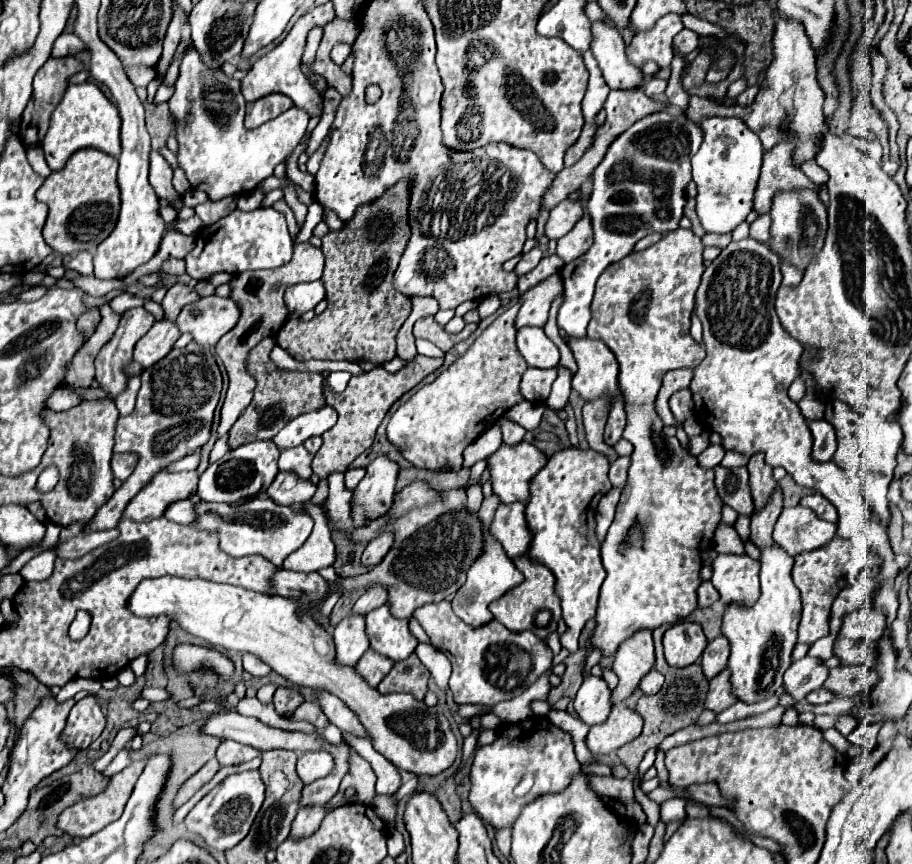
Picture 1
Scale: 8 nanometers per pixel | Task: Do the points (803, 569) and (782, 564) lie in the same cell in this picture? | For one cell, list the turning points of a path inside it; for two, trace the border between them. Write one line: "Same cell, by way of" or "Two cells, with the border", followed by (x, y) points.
Two cells, with the border (794, 557), (791, 577), (796, 588), (800, 591), (802, 603), (802, 617), (797, 631), (797, 642)

